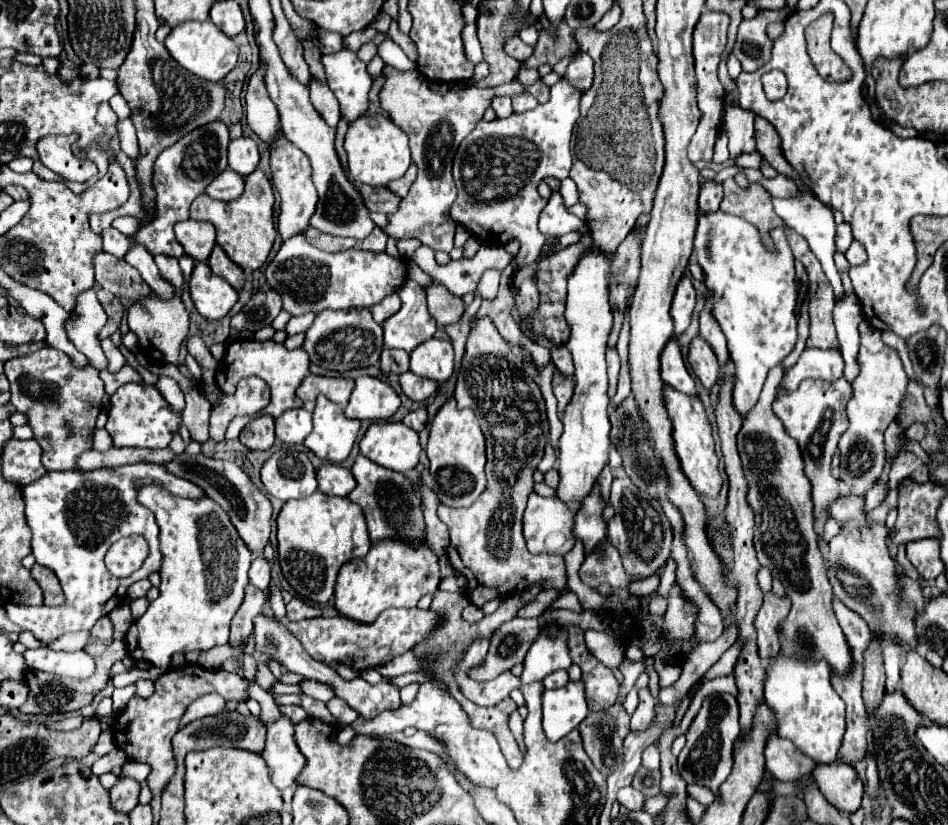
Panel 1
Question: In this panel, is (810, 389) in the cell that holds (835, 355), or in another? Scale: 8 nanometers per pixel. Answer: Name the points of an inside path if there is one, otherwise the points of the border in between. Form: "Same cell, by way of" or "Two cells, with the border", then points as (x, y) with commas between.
Two cells, with the border (778, 395), (780, 393), (794, 392), (802, 384), (803, 380), (808, 380), (809, 378), (833, 382), (844, 375)

